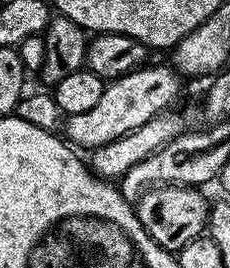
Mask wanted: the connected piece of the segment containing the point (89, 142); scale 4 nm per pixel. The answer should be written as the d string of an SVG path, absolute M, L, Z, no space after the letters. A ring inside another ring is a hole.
M146 63L141 68L123 75L118 81L108 82L103 96L95 102L95 107L91 107L91 111L68 114L63 121L63 130L65 129L66 133L64 136L68 144L78 150L98 149L135 131L135 127L143 127L143 123L155 119L157 113L164 113L170 107L176 106L173 104L181 93L182 78L176 69L165 65Z

